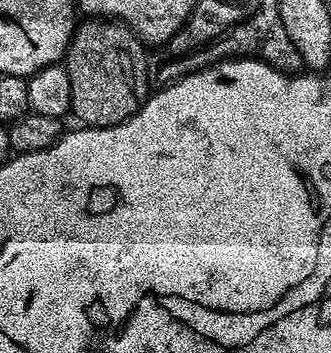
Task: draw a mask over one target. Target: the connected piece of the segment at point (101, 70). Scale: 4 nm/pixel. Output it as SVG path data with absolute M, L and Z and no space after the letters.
M85 18L78 23L77 27L73 30L73 40L69 44L69 49L65 52L63 63L67 74L71 78L71 112L74 117L77 115L81 119L78 121L82 125L91 128L110 128L127 118L131 118L141 109L141 105L145 103L151 92L151 87L149 88L149 76L145 73L145 51L147 51L146 45L142 43L137 33L116 18Z

